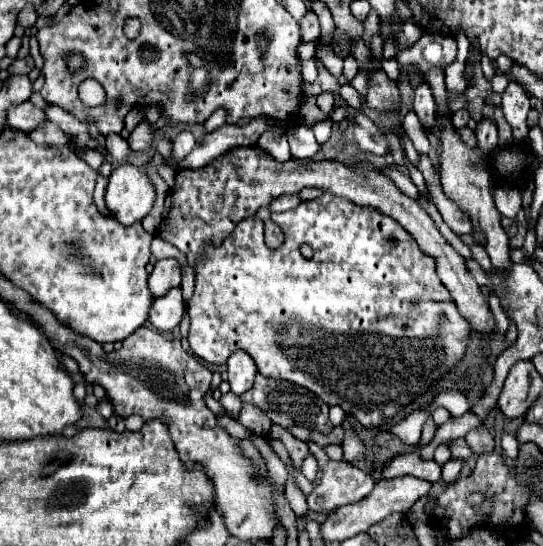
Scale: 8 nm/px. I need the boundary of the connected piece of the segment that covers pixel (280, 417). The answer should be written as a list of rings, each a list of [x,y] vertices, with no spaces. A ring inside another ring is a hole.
[[[258,374],[254,388],[248,390],[246,394],[242,394],[240,398],[242,398],[242,402],[252,402],[260,410],[264,410],[274,424],[280,424],[284,428],[298,424],[302,428],[316,430],[320,434],[330,434],[334,428],[328,418],[328,406],[316,394],[312,394],[310,390],[306,390],[298,384],[290,384],[284,380],[272,380],[272,378],[264,378]]]

